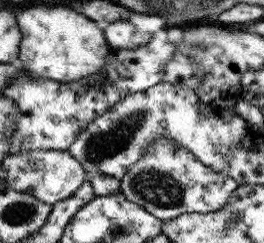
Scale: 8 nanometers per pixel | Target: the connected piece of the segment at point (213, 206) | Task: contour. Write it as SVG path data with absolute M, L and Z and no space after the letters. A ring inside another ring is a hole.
M168 138L154 140L147 145L145 152L141 153L138 161L131 165L126 173L119 179L120 192L132 203L143 207L148 213L154 215L162 222L175 219L183 213L208 213L218 211L226 205L230 194L240 184L230 173L216 173L211 167L204 165L198 158L185 147L177 146Z

